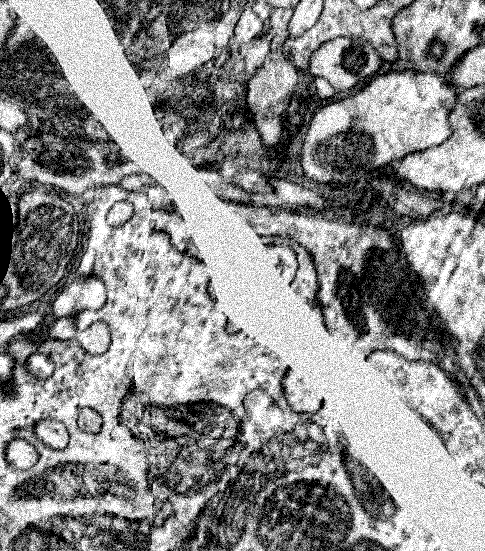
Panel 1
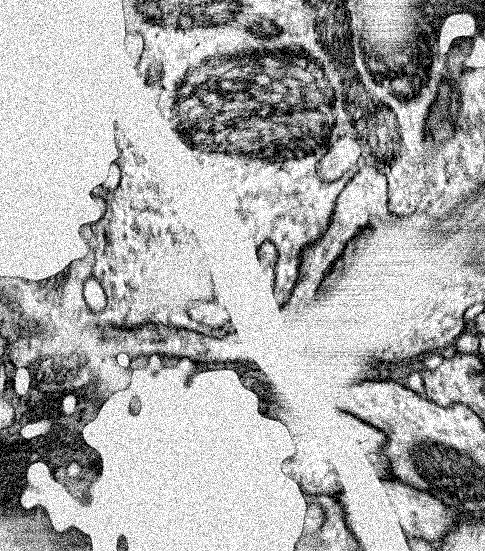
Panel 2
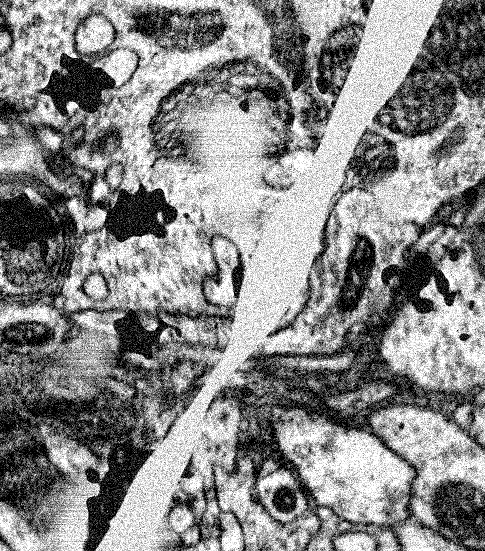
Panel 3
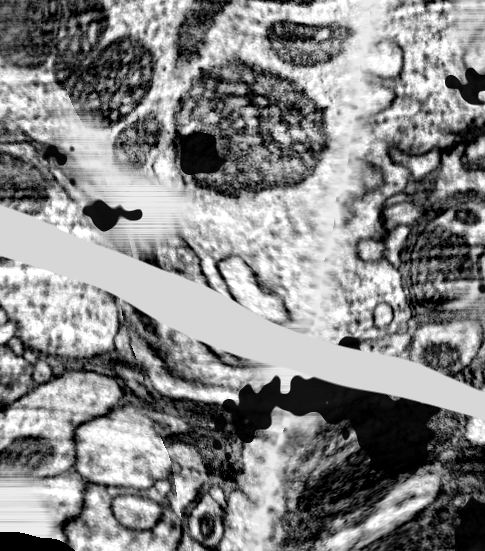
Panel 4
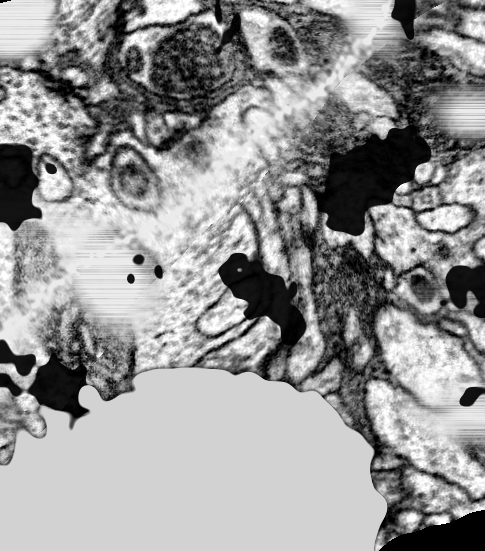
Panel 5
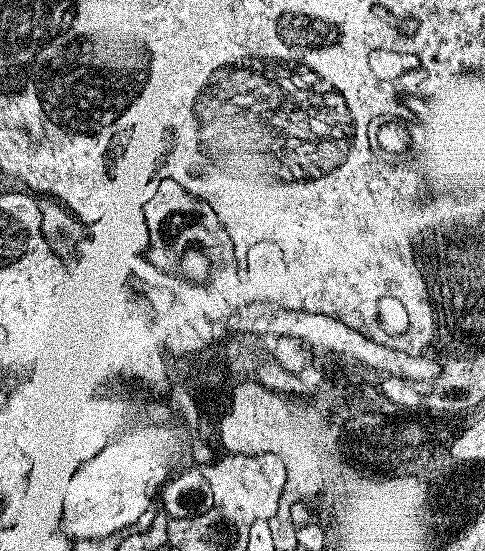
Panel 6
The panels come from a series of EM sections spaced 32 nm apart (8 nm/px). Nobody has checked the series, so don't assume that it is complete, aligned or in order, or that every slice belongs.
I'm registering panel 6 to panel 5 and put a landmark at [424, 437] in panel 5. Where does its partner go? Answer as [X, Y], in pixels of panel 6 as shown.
[10, 444]

